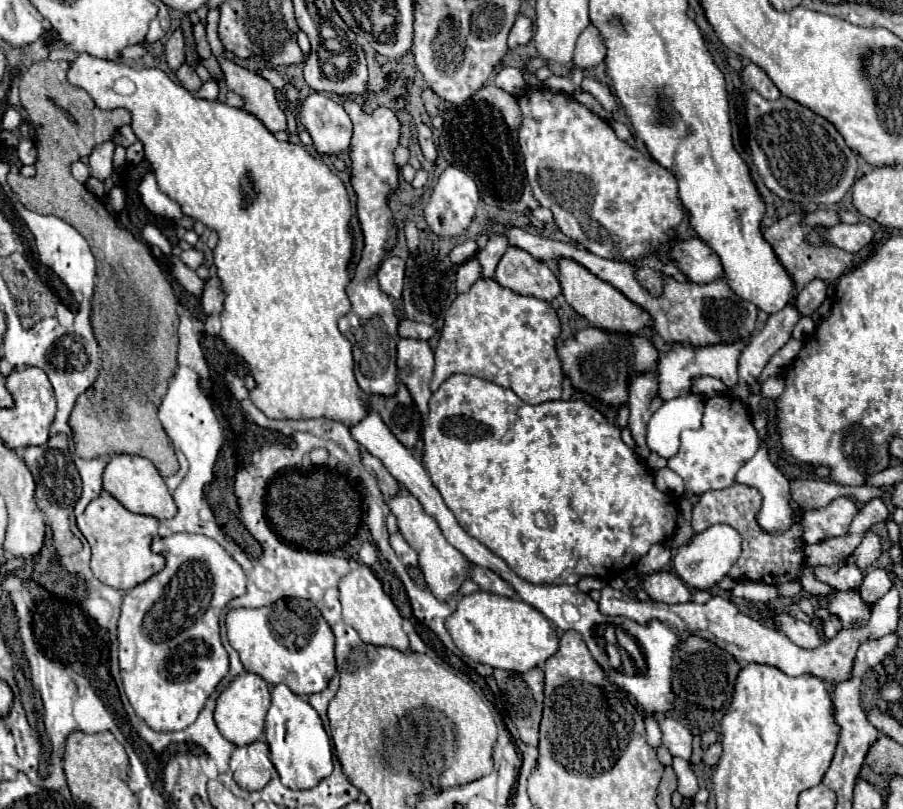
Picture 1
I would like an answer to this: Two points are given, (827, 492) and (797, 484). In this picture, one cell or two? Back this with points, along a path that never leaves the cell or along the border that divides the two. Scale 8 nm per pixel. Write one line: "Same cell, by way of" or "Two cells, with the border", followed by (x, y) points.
Same cell, by way of (812, 486)

